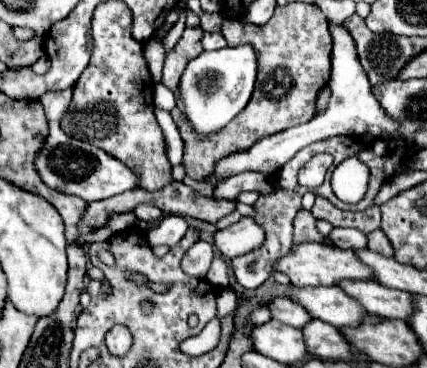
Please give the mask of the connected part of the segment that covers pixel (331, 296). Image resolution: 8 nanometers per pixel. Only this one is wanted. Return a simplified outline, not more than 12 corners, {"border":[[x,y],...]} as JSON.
{"border":[[288,286],[288,298],[336,328],[366,310],[338,286]]}

